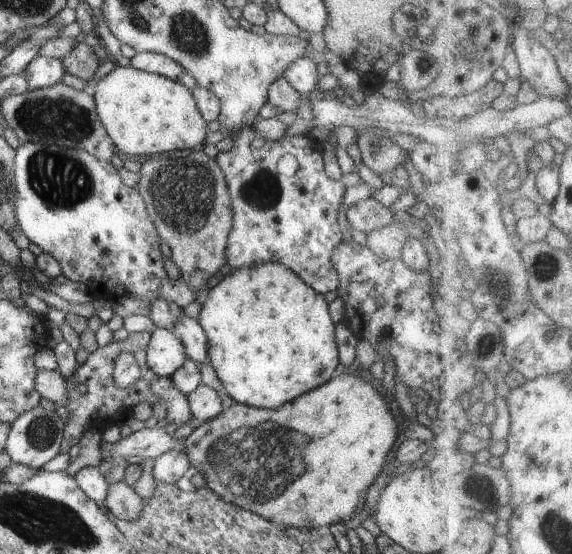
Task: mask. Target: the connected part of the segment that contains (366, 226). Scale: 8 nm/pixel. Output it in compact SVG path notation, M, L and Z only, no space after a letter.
M372 197L357 201L347 208L345 214L351 230L361 230L367 234L393 224L395 219L394 213Z

